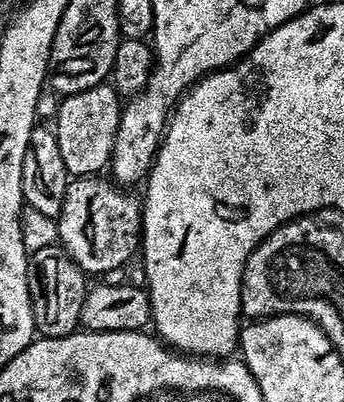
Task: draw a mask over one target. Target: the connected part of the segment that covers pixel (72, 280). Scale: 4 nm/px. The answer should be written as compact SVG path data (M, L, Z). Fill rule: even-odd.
M55 245L48 249L36 249L26 265L28 293L32 301L32 317L34 329L39 336L51 339L70 335L79 330L82 318L80 309L84 309L84 297L88 290L88 276L81 271L68 257L61 246Z

